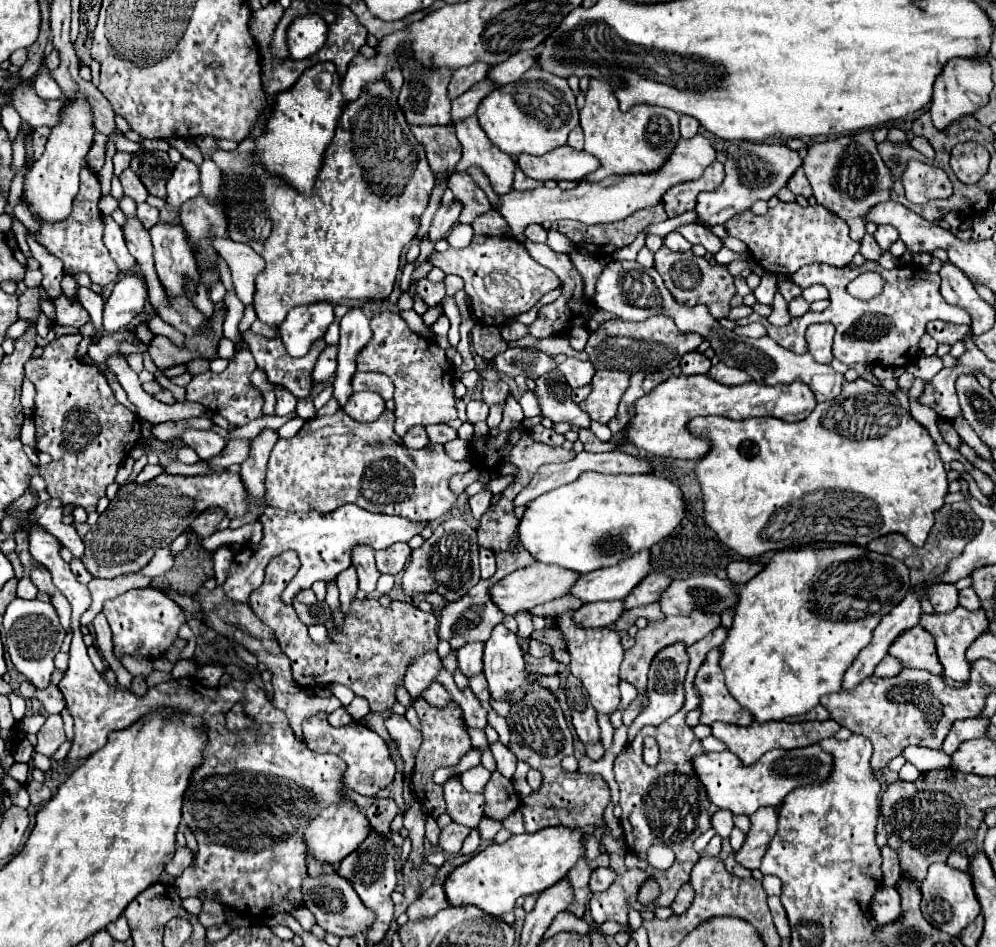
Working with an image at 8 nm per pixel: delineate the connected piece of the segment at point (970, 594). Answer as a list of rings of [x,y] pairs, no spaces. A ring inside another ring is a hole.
[[[966,588],[960,592],[960,606],[964,606],[966,610],[978,610],[980,608],[980,600],[978,594],[972,588]]]

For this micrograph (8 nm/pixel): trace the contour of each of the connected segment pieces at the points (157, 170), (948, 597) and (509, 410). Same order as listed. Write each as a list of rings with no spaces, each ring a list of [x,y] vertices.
[[[138,152],[132,154],[130,168],[140,176],[152,196],[166,198],[166,182],[174,170],[172,160],[166,152]]]
[[[938,584],[928,588],[928,598],[936,614],[952,612],[958,606],[958,590],[954,584]]]
[[[512,395],[508,396],[506,402],[503,418],[499,427],[494,430],[490,430],[490,434],[492,434],[492,436],[496,436],[496,434],[502,430],[510,430],[516,427],[517,424],[521,424],[524,419],[524,414],[520,404]]]

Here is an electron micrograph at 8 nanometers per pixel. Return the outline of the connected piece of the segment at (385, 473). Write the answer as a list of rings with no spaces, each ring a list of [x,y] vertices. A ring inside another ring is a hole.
[[[338,410],[328,418],[306,420],[302,430],[292,438],[278,438],[270,452],[266,470],[266,502],[274,508],[288,512],[318,512],[328,514],[346,502],[358,504],[360,508],[376,514],[402,516],[410,522],[432,522],[450,512],[456,502],[456,494],[450,492],[448,480],[454,474],[465,474],[472,465],[465,461],[452,460],[444,452],[444,444],[428,444],[422,450],[408,450],[400,436],[394,432],[394,412],[384,410],[378,420],[360,424],[352,420],[344,410]]]

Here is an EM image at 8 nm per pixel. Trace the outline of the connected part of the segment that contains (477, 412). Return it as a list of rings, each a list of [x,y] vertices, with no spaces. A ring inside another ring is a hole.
[[[472,400],[466,406],[466,414],[468,414],[470,424],[474,424],[478,420],[486,420],[488,418],[488,406],[482,400]]]

